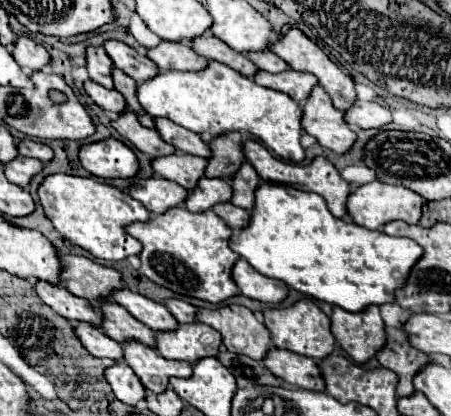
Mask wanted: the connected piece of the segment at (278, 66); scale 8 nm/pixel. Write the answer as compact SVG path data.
M258 51L258 53L248 53L250 61L254 65L258 65L262 71L268 73L282 73L286 69L290 69L288 63L284 63L284 59L280 59L278 55L274 55L272 51Z

